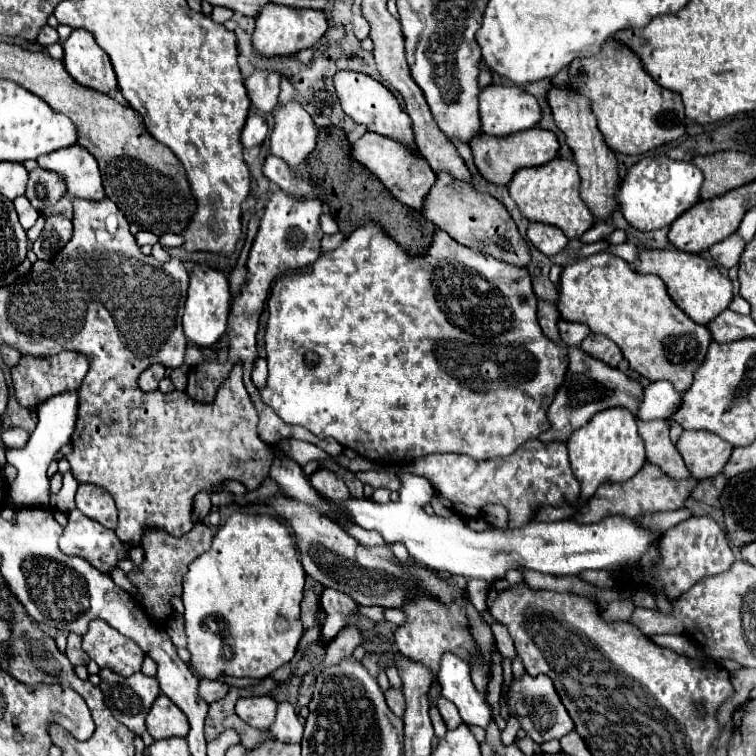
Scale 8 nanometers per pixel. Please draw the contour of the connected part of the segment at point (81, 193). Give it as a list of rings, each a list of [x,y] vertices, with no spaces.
[[[73,145],[73,147],[67,147],[67,149],[55,151],[55,153],[39,155],[37,163],[43,169],[57,171],[65,177],[69,197],[87,199],[87,201],[105,199],[97,161],[87,149]]]

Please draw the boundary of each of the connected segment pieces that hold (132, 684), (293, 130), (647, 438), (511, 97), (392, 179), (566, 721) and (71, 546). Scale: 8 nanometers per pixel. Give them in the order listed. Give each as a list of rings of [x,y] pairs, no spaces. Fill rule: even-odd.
[[[109,669],[99,671],[101,691],[117,721],[127,725],[135,735],[143,735],[145,717],[159,697],[159,683],[155,677],[135,673],[131,677],[117,675]]]
[[[291,101],[289,105],[277,105],[271,115],[275,117],[271,153],[297,171],[315,149],[317,129],[313,119],[297,101]]]
[[[661,419],[657,421],[637,421],[639,425],[639,435],[645,441],[645,449],[647,449],[647,461],[661,467],[661,471],[671,477],[671,479],[689,479],[691,473],[687,471],[679,451],[675,449],[675,445],[669,439],[669,427],[667,423]]]
[[[489,85],[479,95],[481,129],[501,137],[531,129],[541,121],[539,101],[517,85]]]
[[[367,131],[355,143],[351,143],[351,153],[353,153],[351,159],[355,159],[359,165],[367,167],[391,191],[391,195],[397,201],[401,201],[403,205],[407,205],[411,209],[419,209],[423,205],[425,195],[429,193],[429,189],[435,183],[435,173],[431,171],[431,167],[425,159],[411,155],[401,143],[397,143],[389,137],[377,135],[373,131]]]
[[[523,673],[521,679],[513,679],[513,683],[509,685],[507,691],[507,707],[517,709],[517,707],[525,707],[525,715],[519,717],[521,721],[521,729],[535,741],[535,743],[545,743],[551,739],[561,739],[563,735],[573,731],[573,719],[569,717],[567,709],[563,707],[551,679],[547,675],[537,675],[531,677],[529,673]]]
[[[73,509],[67,517],[67,527],[59,539],[61,551],[87,559],[103,573],[111,573],[121,559],[127,559],[131,545],[121,541],[115,531],[103,527],[95,519],[89,519],[81,511]]]

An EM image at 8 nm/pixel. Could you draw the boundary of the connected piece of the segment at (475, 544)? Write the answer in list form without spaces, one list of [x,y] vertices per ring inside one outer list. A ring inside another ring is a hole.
[[[399,475],[403,487],[397,503],[377,505],[369,499],[351,499],[345,503],[347,515],[363,529],[379,531],[387,543],[403,543],[409,555],[433,571],[449,571],[467,579],[485,579],[495,583],[505,577],[509,569],[533,569],[549,575],[577,575],[585,569],[617,571],[623,567],[647,569],[657,561],[657,539],[661,533],[641,529],[633,519],[607,517],[599,523],[579,525],[571,519],[555,523],[531,521],[517,529],[485,529],[471,531],[457,517],[429,517],[423,505],[435,494],[431,483],[421,475]]]

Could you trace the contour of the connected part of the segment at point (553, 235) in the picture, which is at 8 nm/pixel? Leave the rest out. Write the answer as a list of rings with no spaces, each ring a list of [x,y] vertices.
[[[531,223],[527,229],[527,237],[547,257],[561,253],[569,243],[569,239],[561,233],[561,229],[553,225],[541,225],[541,223]]]

